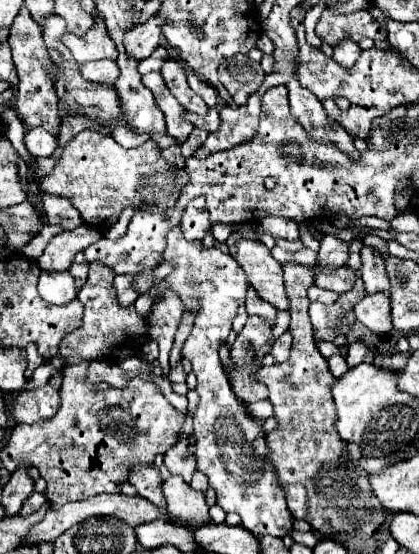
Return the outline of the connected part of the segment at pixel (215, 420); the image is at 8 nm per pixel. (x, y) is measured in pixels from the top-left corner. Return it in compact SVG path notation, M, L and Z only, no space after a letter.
M180 225L168 231L166 249L160 257L160 263L162 261L174 263L174 269L168 277L156 281L156 265L144 267L134 275L132 289L140 295L156 289L158 295L154 301L160 301L164 291L174 291L182 301L184 313L194 317L192 331L182 345L182 357L192 363L192 371L198 377L196 391L200 395L200 403L194 411L196 469L208 477L210 487L216 491L216 503L226 513L238 513L248 531L252 531L256 537L284 537L292 529L292 515L286 507L284 493L276 483L274 467L266 461L268 447L264 445L264 433L260 431L262 421L254 419L242 401L236 399L218 357L218 349L232 329L236 309L244 305L246 299L248 281L244 269L236 263L236 259L232 259L232 255L222 253L216 245L204 247L202 241L186 241Z

